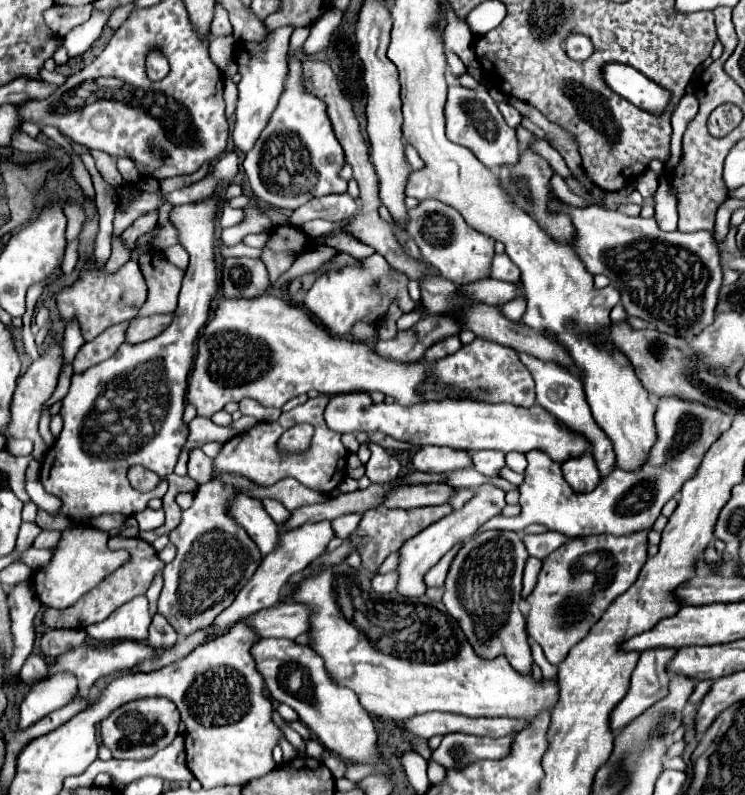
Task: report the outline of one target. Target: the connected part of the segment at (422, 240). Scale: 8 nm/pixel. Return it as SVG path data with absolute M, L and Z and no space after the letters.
M424 200L408 212L408 222L404 224L404 228L418 244L422 258L454 284L464 286L480 278L490 278L488 266L494 258L494 238L484 236L468 226L456 208L440 200Z

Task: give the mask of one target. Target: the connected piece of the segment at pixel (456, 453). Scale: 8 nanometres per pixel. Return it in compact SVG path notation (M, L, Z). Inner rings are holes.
M424 446L412 456L412 466L418 472L452 472L462 468L472 468L472 458L464 450L448 450L438 446Z

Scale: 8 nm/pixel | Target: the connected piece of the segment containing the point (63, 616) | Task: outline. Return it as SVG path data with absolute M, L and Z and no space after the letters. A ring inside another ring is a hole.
M114 536L114 538L109 538L108 546L112 550L125 549L130 552L130 561L108 575L91 591L84 594L74 605L62 610L48 607L43 617L43 622L48 628L84 628L84 626L88 626L88 624L102 622L104 618L108 618L108 616L110 616L118 606L122 606L124 602L128 602L128 600L134 598L134 596L144 594L144 592L148 590L148 586L150 586L154 574L164 568L164 562L158 558L156 550L154 550L148 542L144 542L144 540L140 540L140 538Z

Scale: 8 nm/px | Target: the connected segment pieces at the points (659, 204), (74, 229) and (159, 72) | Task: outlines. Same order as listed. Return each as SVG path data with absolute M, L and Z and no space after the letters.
M665 177L659 181L659 187L654 198L654 210L656 210L656 220L660 230L664 232L674 232L678 228L677 202L672 196L670 183Z
M70 200L64 202L64 214L68 218L68 226L66 226L66 242L72 242L78 238L82 222L84 222L84 212L80 206L70 204Z
M150 50L146 58L146 74L152 82L162 80L168 74L168 60L160 50Z

